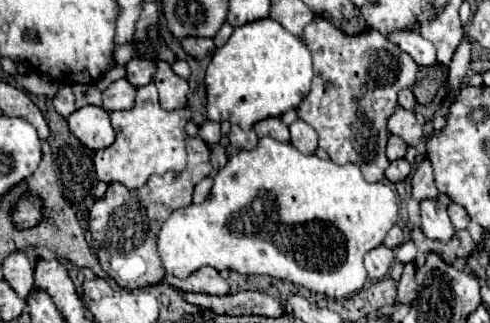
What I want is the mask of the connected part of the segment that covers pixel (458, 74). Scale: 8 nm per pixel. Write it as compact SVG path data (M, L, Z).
M463 40L461 46L457 48L457 52L455 52L451 64L449 64L449 88L451 88L449 98L457 94L455 90L459 88L461 80L465 78L465 74L470 72L471 60L471 44L469 44L467 40Z

